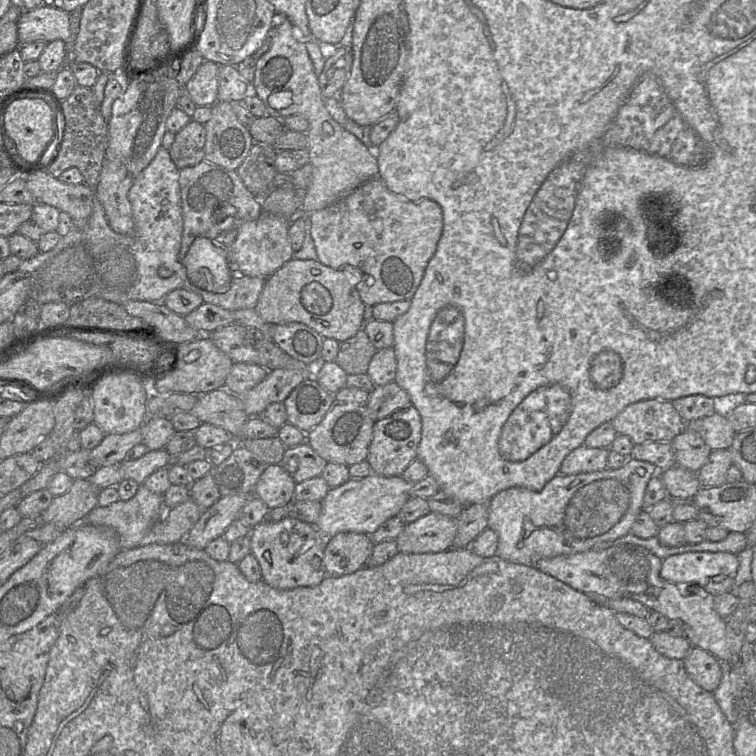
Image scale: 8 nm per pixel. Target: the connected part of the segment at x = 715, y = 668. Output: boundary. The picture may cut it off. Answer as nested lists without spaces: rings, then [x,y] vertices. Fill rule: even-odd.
[[[693,646],[683,659],[690,678],[703,689],[714,692],[722,678],[721,661],[710,652]]]

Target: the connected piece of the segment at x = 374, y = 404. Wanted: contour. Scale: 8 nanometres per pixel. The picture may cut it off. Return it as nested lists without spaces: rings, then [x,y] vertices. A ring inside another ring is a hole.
[[[395,381],[375,386],[366,406],[374,421],[381,420],[410,405],[410,397]]]

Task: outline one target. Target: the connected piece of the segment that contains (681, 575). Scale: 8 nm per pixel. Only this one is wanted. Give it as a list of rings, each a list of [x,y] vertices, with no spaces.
[[[689,551],[675,554],[663,560],[661,576],[680,587],[701,587],[714,597],[733,593],[735,576],[739,567],[737,555],[730,552]]]

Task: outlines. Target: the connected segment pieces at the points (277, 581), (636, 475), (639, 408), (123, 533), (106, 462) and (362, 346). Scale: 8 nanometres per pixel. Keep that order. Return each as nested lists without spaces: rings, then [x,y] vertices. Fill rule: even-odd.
[[[290,516],[271,522],[264,520],[252,527],[250,553],[257,559],[262,580],[275,589],[293,589],[318,585],[326,576],[323,562],[327,538],[316,525]]]
[[[628,457],[625,465],[615,470],[606,468],[572,475],[559,473],[540,491],[511,487],[497,493],[488,502],[488,528],[498,535],[496,555],[514,563],[535,566],[541,559],[585,552],[631,533],[633,523],[644,509],[648,482],[658,472],[654,464]]]
[[[657,398],[628,405],[611,423],[634,444],[671,442],[686,427],[671,401]]]
[[[140,484],[137,493],[131,499],[119,499],[107,506],[97,505],[87,514],[84,520],[79,523],[105,526],[114,529],[119,536],[122,549],[129,549],[149,544],[147,541],[147,535],[152,527],[161,520],[163,516],[163,495],[152,492],[145,485]]]
[[[143,426],[125,434],[107,434],[101,443],[90,451],[90,464],[99,468],[120,464],[127,452],[143,442]]]
[[[361,328],[354,336],[339,343],[335,360],[337,364],[348,375],[367,373],[370,361],[377,349],[369,340],[365,330]]]

